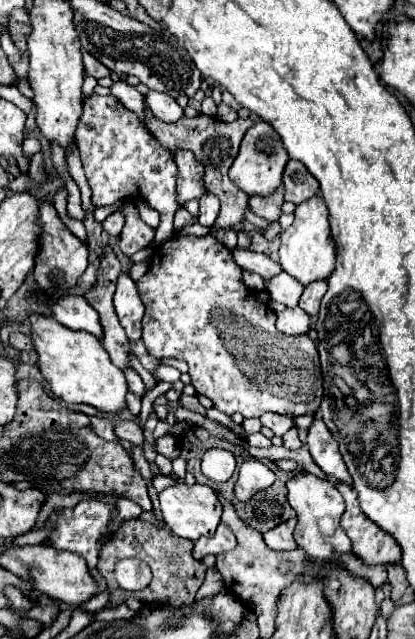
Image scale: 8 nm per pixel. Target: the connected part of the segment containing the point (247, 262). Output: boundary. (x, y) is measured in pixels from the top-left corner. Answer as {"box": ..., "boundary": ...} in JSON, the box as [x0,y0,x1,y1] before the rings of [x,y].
{"box":[231,248,281,280],"boundary":[[[233,248],[231,252],[233,252],[233,258],[239,262],[239,266],[243,270],[251,270],[251,272],[259,274],[263,280],[269,280],[269,278],[273,278],[281,272],[281,266],[265,254],[247,252],[247,250],[239,250],[239,248]]]}

